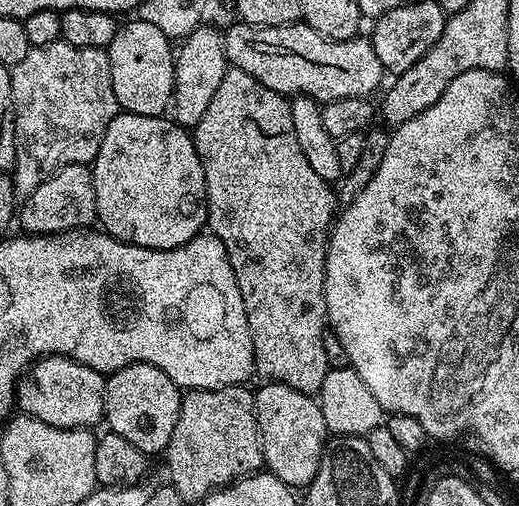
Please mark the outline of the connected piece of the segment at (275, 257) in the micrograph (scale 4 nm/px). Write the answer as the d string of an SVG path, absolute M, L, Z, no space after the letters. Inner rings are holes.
M228 68L223 75L223 83L219 83L219 91L215 91L215 99L207 107L203 119L192 130L193 145L197 149L199 159L203 163L205 176L205 201L209 205L208 228L213 236L219 238L227 251L227 259L231 263L231 271L235 271L235 283L243 295L243 307L247 315L247 323L251 331L253 344L253 363L258 374L265 376L266 382L278 381L287 387L295 387L295 391L303 391L316 395L323 387L323 379L329 374L327 355L323 352L323 335L327 331L325 315L325 247L329 240L329 230L335 220L338 208L334 186L328 181L319 179L307 163L307 155L303 155L303 147L299 147L299 139L295 139L295 127L291 127L291 107L284 96L259 83L247 71Z

